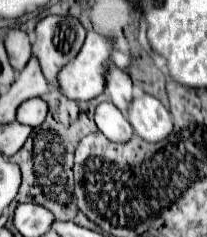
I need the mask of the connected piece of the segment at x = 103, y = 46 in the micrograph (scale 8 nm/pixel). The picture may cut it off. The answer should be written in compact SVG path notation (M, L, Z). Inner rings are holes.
M89 32L87 40L77 54L61 72L59 84L61 94L73 100L93 100L103 88L103 68L107 68L107 60L111 60L113 40L105 38L97 32Z

